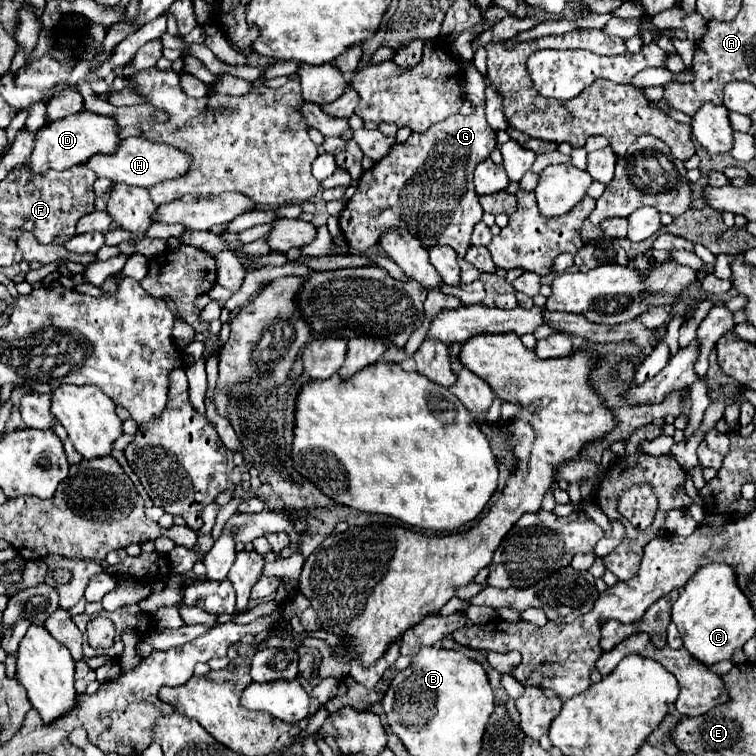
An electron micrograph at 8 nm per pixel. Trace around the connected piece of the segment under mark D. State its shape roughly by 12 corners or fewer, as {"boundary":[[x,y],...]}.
{"boundary":[[89,110],[43,126],[31,170],[67,170],[117,152],[113,116]]}

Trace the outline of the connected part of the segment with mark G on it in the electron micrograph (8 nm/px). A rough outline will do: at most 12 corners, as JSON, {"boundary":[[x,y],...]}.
{"boundary":[[485,106],[361,174],[339,226],[363,254],[401,228],[463,264],[483,216]]}

